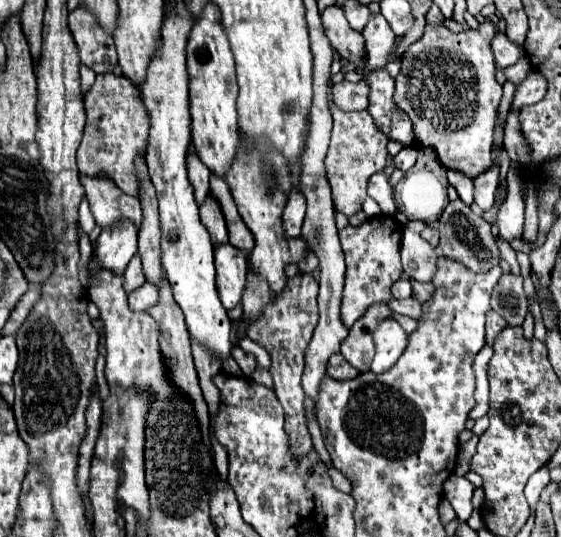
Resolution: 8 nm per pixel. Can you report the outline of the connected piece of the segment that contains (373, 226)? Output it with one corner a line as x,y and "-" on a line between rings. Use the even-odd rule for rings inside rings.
372,217
360,227
348,225
340,231
340,243
346,257
346,285
342,293
342,307
340,317
344,327
352,327
356,319
364,315
368,305
376,301
392,301
392,283
402,277
402,263
400,263
400,239
404,227
394,217

